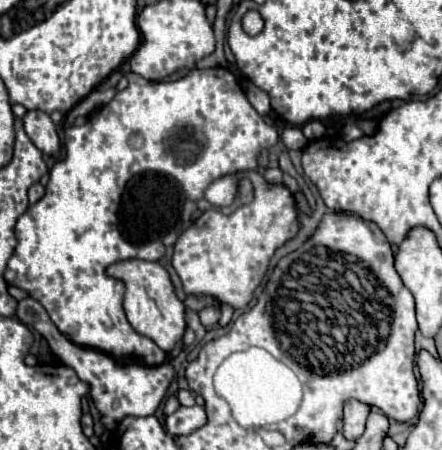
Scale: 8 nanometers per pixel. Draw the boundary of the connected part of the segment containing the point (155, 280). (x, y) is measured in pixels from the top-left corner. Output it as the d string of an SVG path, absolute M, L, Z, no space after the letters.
M129 259L107 267L109 277L123 279L125 283L125 315L131 327L149 339L153 339L163 351L171 351L173 345L183 337L185 329L185 305L177 299L175 287L169 273L155 261Z

